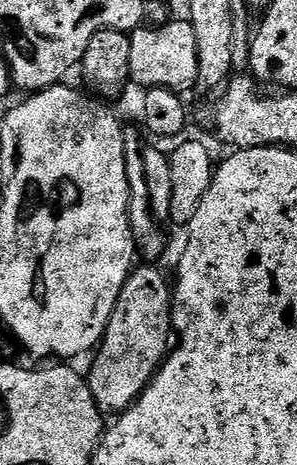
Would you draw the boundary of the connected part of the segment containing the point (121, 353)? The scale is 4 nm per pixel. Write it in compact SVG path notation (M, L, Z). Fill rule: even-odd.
M138 266L130 273L130 277L121 288L120 298L113 308L112 317L106 324L105 334L95 351L95 358L87 384L92 390L94 401L104 414L120 414L132 404L137 403L139 395L150 384L163 361L169 355L172 344L173 315L171 312L173 295L171 285L166 284L166 276L158 266Z

